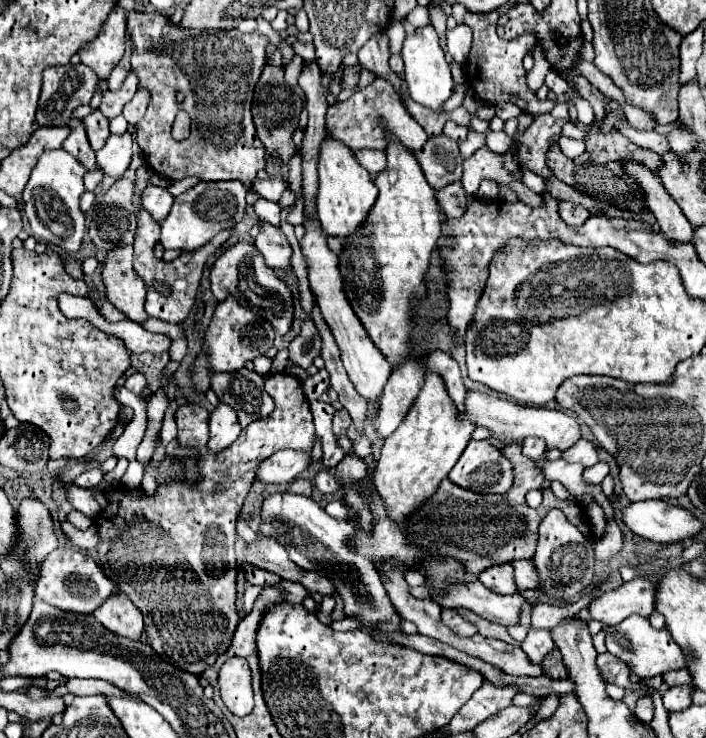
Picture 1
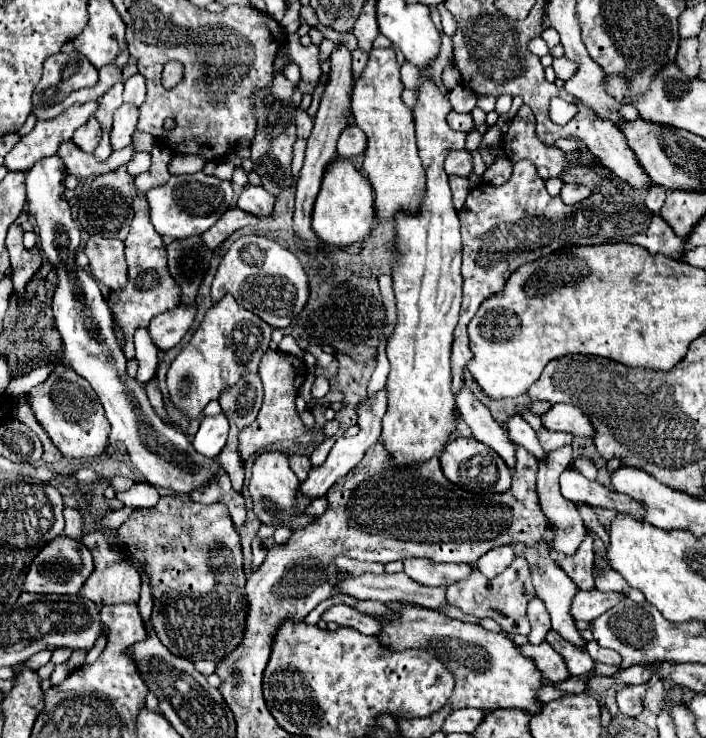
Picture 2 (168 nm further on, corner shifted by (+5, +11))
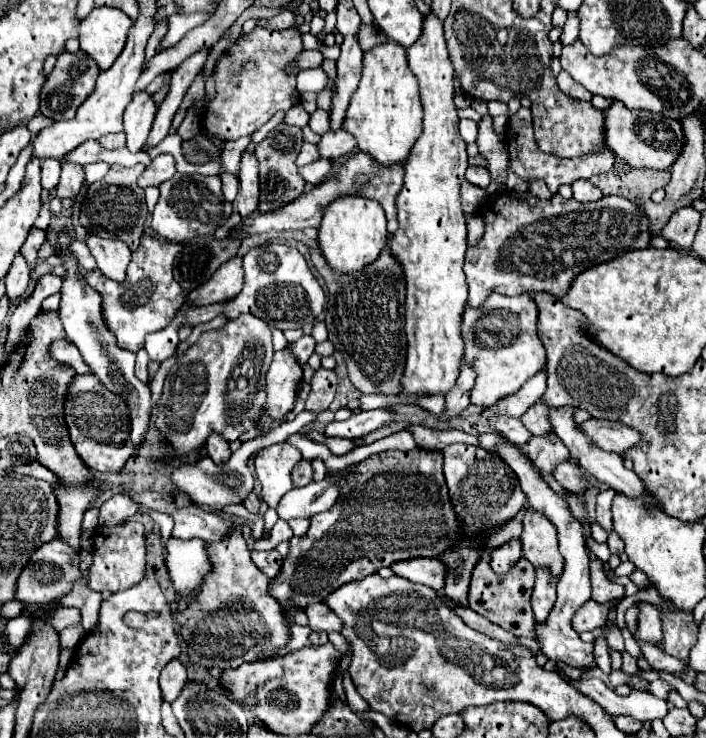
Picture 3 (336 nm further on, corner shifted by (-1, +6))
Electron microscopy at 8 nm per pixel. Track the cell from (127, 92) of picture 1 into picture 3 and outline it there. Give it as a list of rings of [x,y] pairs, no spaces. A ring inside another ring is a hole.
[[[117,133],[117,135],[101,137],[99,143],[101,143],[105,149],[119,149],[119,147],[125,147],[125,133]]]

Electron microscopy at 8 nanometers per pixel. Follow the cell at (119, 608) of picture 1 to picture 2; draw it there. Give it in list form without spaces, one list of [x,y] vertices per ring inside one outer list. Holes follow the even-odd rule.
[[[93,532],[83,536],[81,540],[93,554],[93,562],[95,562],[95,570],[89,576],[89,580],[83,584],[81,588],[81,596],[95,602],[95,604],[133,604],[139,602],[139,588],[141,588],[141,580],[139,580],[139,572],[135,570],[135,566],[131,564],[131,560],[127,560],[117,548],[113,548],[107,542],[107,536],[103,532]]]

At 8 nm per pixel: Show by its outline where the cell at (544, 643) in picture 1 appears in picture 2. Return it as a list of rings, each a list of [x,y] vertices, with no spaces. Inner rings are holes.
[[[535,598],[529,602],[529,608],[527,608],[527,616],[529,616],[529,622],[531,622],[531,632],[529,632],[529,642],[531,644],[541,644],[547,636],[547,632],[551,630],[551,624],[549,624],[549,614],[545,610],[545,604]]]

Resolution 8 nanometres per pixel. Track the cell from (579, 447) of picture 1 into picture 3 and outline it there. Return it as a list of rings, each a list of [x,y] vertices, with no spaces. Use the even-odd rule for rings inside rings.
[[[537,401],[531,405],[523,415],[521,415],[523,425],[533,433],[533,435],[545,435],[551,433],[551,423],[547,419],[547,405]]]

